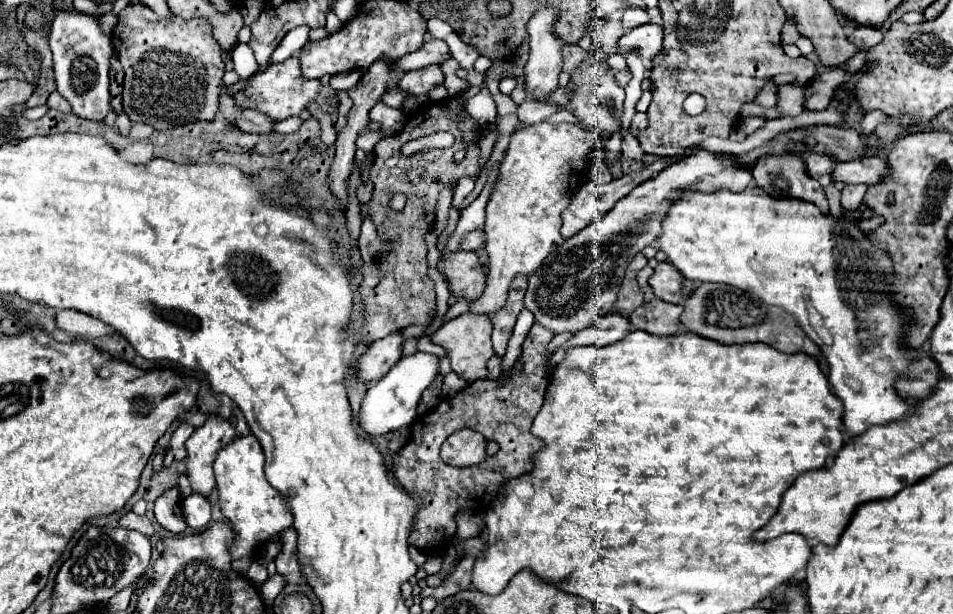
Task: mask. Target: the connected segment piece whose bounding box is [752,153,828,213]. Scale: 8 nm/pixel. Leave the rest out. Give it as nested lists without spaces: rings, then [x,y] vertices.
[[[798,153],[764,155],[752,169],[754,181],[772,197],[798,197],[812,201],[822,213],[828,213],[828,201],[822,185],[814,181],[804,167],[804,159]]]

